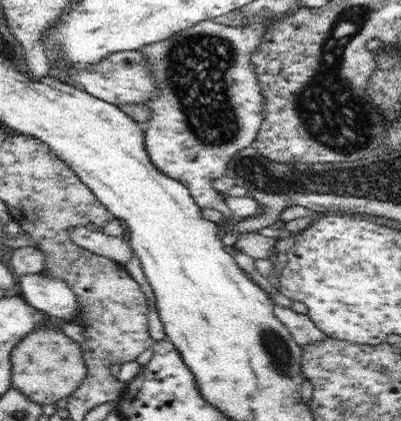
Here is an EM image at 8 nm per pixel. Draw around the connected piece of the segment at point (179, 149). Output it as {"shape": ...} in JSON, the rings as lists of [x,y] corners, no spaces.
{"shape":[[[206,19],[182,32],[176,32],[166,40],[138,50],[150,61],[152,75],[154,81],[158,82],[156,87],[160,92],[160,98],[154,96],[154,100],[148,102],[152,112],[150,120],[144,125],[146,152],[152,164],[166,176],[186,185],[198,207],[220,211],[223,218],[230,219],[233,213],[223,201],[222,194],[214,188],[214,181],[226,174],[226,165],[238,151],[252,146],[264,119],[264,96],[258,86],[254,66],[250,64],[250,55],[262,42],[264,32],[266,28],[262,23],[234,28]]]}

